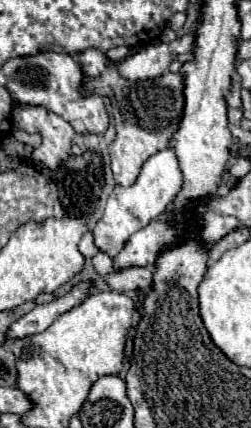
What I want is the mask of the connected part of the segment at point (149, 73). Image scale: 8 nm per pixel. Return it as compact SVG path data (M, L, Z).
M195 33L181 35L171 43L159 43L153 47L147 47L139 53L133 53L125 57L119 65L119 71L129 81L143 81L143 79L155 79L163 71L169 69L171 61L181 53L191 53L195 49Z

